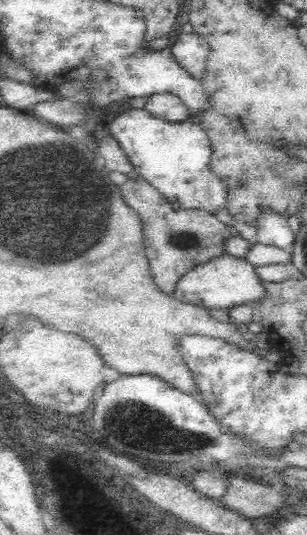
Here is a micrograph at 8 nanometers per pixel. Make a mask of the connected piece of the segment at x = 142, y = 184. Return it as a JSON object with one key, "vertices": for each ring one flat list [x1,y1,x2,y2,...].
{"vertices":[[127,178,119,188,123,192,125,202,141,214,143,234,145,234,145,252,151,264,153,282,163,294,171,298,175,298,177,284,183,276,187,276,195,268,209,264,211,260,229,256,227,244,233,238,241,236,243,232,243,226,239,226,237,222,233,226,227,226,225,222,217,220,211,210,203,206,173,210,171,200,145,178]]}

